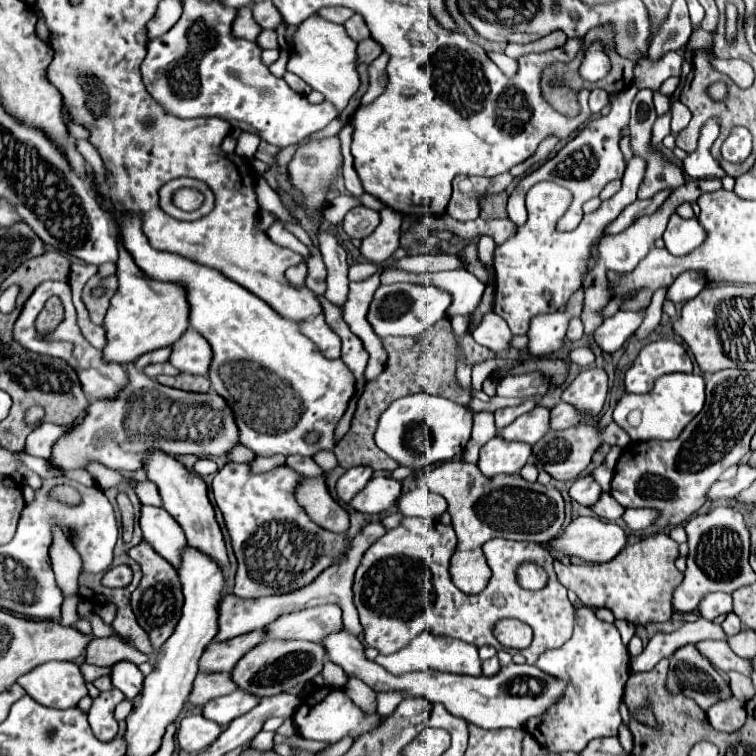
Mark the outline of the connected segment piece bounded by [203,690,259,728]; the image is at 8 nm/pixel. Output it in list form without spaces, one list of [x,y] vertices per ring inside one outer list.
[[[235,690],[233,694],[215,698],[215,702],[207,702],[207,706],[203,708],[205,710],[203,714],[205,714],[205,718],[209,718],[225,728],[231,720],[235,720],[237,716],[255,708],[257,702],[259,702],[259,696],[245,692],[245,690]]]

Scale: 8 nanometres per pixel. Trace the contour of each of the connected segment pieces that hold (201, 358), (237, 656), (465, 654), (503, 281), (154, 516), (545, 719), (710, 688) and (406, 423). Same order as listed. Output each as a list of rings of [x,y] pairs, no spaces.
[[[189,328],[177,344],[173,344],[173,354],[169,362],[181,372],[191,372],[199,376],[207,376],[213,360],[213,352],[207,340],[201,338],[199,332]]]
[[[253,630],[251,634],[243,634],[239,638],[231,638],[227,642],[211,642],[211,646],[203,652],[199,662],[201,672],[231,672],[233,666],[259,642],[263,642],[267,630]]]
[[[419,634],[413,638],[403,650],[391,654],[391,656],[377,656],[375,662],[383,666],[391,674],[405,674],[405,672],[415,672],[415,670],[441,670],[441,672],[453,672],[453,674],[469,674],[469,676],[481,676],[481,658],[475,646],[463,642],[463,640],[453,640],[447,636],[433,636],[433,634]]]
[[[633,156],[623,176],[623,188],[613,198],[601,202],[595,214],[587,214],[573,232],[559,232],[555,228],[557,220],[569,208],[567,188],[555,186],[555,182],[541,182],[527,192],[529,220],[517,228],[515,238],[509,238],[495,250],[495,312],[505,318],[515,336],[527,334],[533,316],[559,310],[567,304],[571,294],[583,286],[587,264],[597,246],[595,242],[599,242],[611,220],[615,220],[627,204],[637,200],[635,194],[643,182],[645,168],[647,160]]]
[[[143,506],[139,524],[145,542],[151,544],[151,548],[161,558],[165,558],[175,570],[179,570],[187,538],[183,534],[183,528],[175,522],[175,518],[171,518],[171,514],[167,514],[167,510],[163,508]]]
[[[577,606],[573,636],[561,648],[543,652],[535,662],[539,670],[565,682],[565,692],[557,704],[537,716],[537,728],[543,734],[539,744],[553,754],[581,752],[593,738],[617,736],[619,726],[623,724],[619,706],[623,704],[625,684],[631,676],[629,662],[629,652],[623,646],[617,628],[601,622],[591,608]]]
[[[695,644],[679,648],[671,656],[671,666],[669,666],[669,682],[667,682],[671,692],[697,692],[697,704],[701,710],[709,710],[715,702],[719,700],[729,700],[731,698],[731,686],[729,682],[695,650]]]
[[[411,394],[395,400],[379,418],[377,446],[401,466],[423,470],[425,466],[447,462],[461,454],[471,436],[471,412],[447,398],[433,394]]]

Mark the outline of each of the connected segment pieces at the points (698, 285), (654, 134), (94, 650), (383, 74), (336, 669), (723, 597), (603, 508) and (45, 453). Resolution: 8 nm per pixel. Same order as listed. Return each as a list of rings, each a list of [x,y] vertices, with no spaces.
[[[683,272],[671,286],[669,286],[669,292],[667,292],[667,298],[673,300],[675,304],[679,302],[687,302],[691,298],[695,298],[705,286],[707,286],[707,280],[703,278],[705,274],[701,272]]]
[[[671,110],[655,120],[653,130],[651,130],[651,148],[653,148],[653,150],[657,150],[657,148],[659,148],[659,142],[671,132],[671,130],[669,130],[669,122],[671,122]]]
[[[93,638],[87,646],[85,660],[95,666],[115,666],[121,660],[141,664],[147,662],[149,656],[135,650],[131,644],[123,642],[121,638]]]
[[[381,54],[373,64],[371,64],[371,70],[369,70],[369,74],[371,74],[371,84],[369,84],[369,90],[365,92],[365,96],[363,96],[363,104],[367,104],[367,102],[371,102],[371,100],[375,100],[383,90],[385,90],[385,86],[387,86],[387,62],[389,62],[389,54]]]
[[[331,661],[325,662],[321,674],[327,686],[343,688],[348,681],[348,676],[344,670]]]
[[[723,592],[707,594],[701,598],[697,610],[699,610],[699,616],[703,616],[705,620],[715,620],[719,614],[729,614],[731,612],[731,594],[723,594]]]
[[[605,492],[601,498],[599,498],[599,502],[597,504],[593,504],[593,508],[591,508],[599,518],[603,518],[603,520],[619,520],[621,516],[623,516],[623,512],[625,512],[625,508],[615,500],[615,498],[611,498],[611,494],[609,492]]]
[[[87,408],[83,410],[83,414],[67,424],[67,426],[57,426],[57,424],[47,424],[47,422],[41,422],[29,436],[27,436],[27,448],[25,452],[31,454],[31,456],[39,456],[39,458],[51,458],[53,456],[53,446],[57,444],[57,440],[67,434],[73,426],[77,426],[83,418],[87,416]]]

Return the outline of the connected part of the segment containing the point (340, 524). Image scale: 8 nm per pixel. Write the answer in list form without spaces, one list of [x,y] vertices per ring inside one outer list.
[[[325,474],[317,478],[305,476],[295,488],[295,498],[303,506],[303,510],[311,516],[311,520],[317,522],[319,526],[335,532],[347,532],[349,514],[331,496],[325,484]]]

